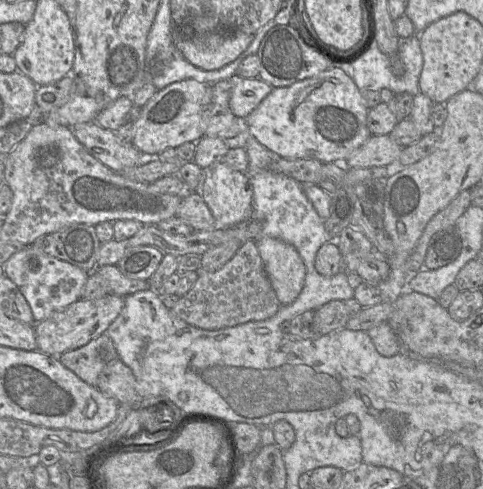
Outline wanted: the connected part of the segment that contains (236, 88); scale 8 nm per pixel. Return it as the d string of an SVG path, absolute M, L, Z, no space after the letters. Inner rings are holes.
M233 75L228 79L231 84L230 108L232 113L246 118L271 92L273 87L262 79L246 79Z

